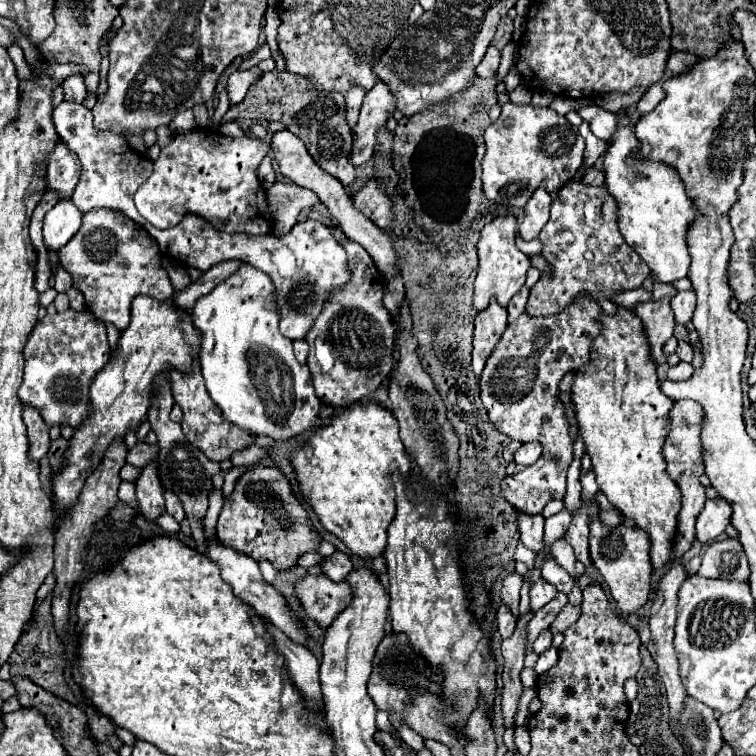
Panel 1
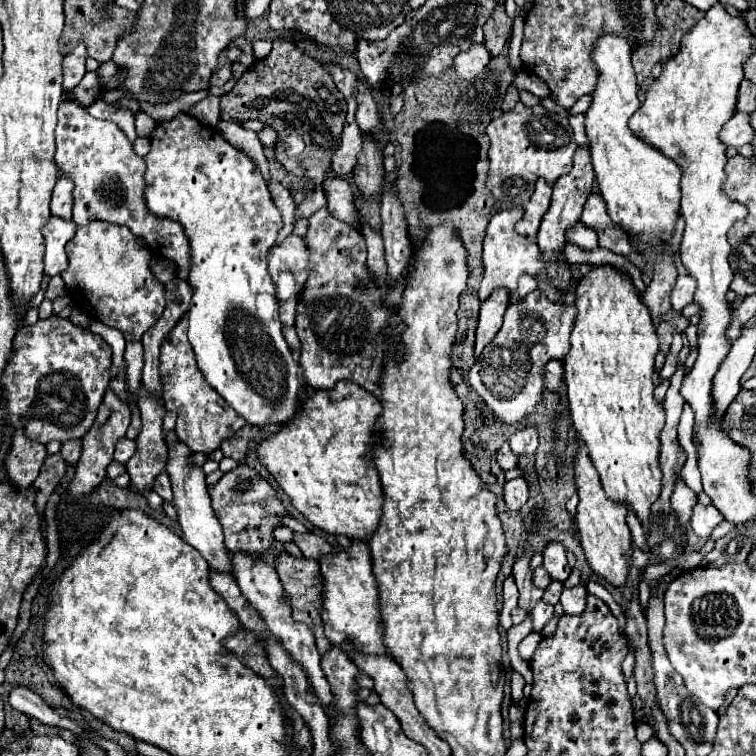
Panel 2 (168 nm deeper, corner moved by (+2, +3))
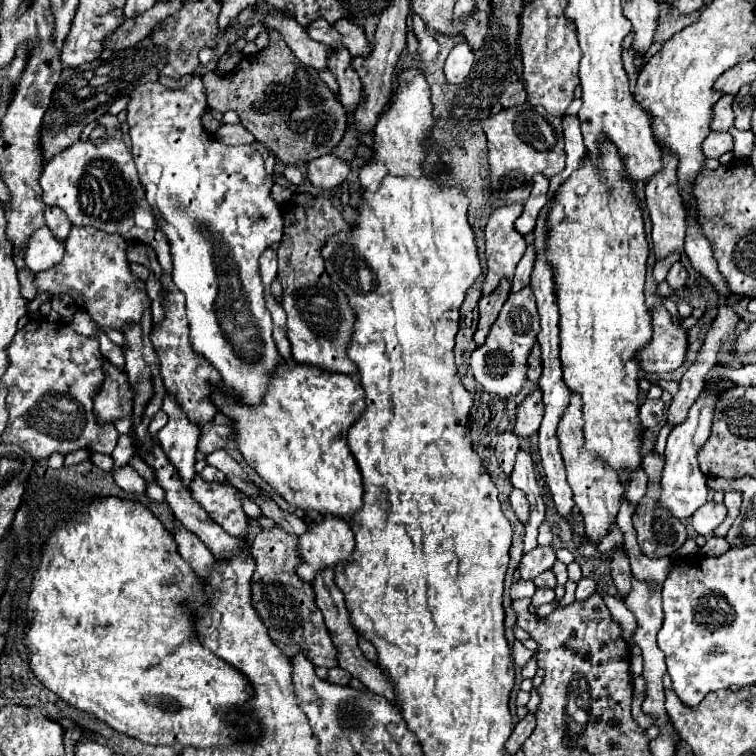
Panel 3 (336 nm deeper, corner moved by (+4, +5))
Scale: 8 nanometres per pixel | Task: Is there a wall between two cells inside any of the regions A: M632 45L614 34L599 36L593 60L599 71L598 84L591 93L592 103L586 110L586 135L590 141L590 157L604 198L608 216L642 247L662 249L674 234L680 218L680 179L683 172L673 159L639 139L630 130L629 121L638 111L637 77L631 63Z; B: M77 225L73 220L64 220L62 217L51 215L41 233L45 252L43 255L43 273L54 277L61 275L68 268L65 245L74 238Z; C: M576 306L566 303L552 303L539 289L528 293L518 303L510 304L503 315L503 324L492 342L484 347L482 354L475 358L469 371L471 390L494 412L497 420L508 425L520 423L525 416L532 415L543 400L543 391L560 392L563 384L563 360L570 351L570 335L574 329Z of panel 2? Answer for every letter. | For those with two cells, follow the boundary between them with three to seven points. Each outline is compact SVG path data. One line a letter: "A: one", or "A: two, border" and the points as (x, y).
A: one
B: one
C: two, border (562, 361), (553, 359), (545, 365), (542, 373), (545, 388)

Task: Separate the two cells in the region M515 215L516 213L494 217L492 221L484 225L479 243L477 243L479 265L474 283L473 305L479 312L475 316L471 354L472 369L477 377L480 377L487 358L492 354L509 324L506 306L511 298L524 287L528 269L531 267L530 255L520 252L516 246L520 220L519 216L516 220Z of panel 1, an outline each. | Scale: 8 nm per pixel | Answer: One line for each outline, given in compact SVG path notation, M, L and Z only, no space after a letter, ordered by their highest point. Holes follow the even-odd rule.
M516 213L494 217L492 221L484 225L479 243L477 243L477 254L479 265L474 283L473 305L478 311L489 306L489 299L494 298L502 307L508 306L511 298L520 292L526 283L526 275L531 267L530 255L520 252L516 246L516 234L519 233L519 216Z
M489 299L489 306L475 316L471 364L474 374L480 377L487 358L500 341L509 324L506 307L500 306L496 299Z

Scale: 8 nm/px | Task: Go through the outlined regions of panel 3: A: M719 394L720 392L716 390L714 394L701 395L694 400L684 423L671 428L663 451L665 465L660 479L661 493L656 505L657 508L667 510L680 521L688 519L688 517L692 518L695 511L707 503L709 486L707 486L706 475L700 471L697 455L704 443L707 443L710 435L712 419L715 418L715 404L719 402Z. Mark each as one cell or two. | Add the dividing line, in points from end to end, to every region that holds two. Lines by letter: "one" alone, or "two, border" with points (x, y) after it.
A: one

